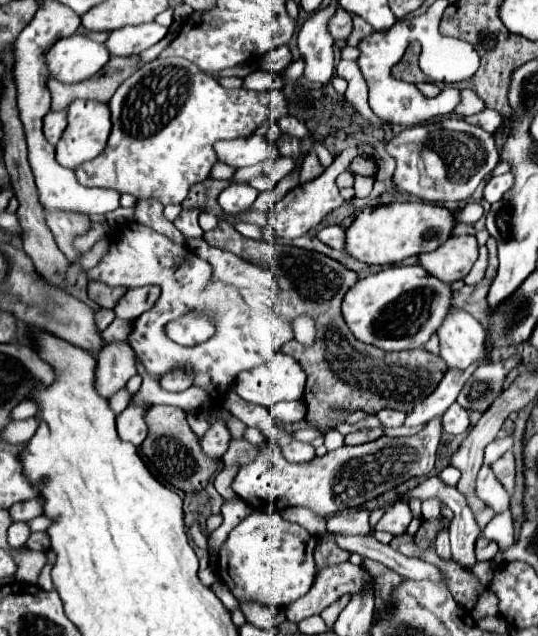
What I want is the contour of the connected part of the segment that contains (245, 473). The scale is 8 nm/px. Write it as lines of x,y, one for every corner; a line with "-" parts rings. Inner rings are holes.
433,418
425,430
415,436
381,436
373,442
361,446
341,446
333,452
327,452
321,458
315,458
309,464
291,464
283,458
277,444
269,442
253,462
239,468
231,488
233,492
249,502
255,508
261,508
263,502
285,506
305,506
315,514
327,518
335,512
363,506
367,500
373,500
409,478
425,476
433,470
435,452
441,440
441,418

